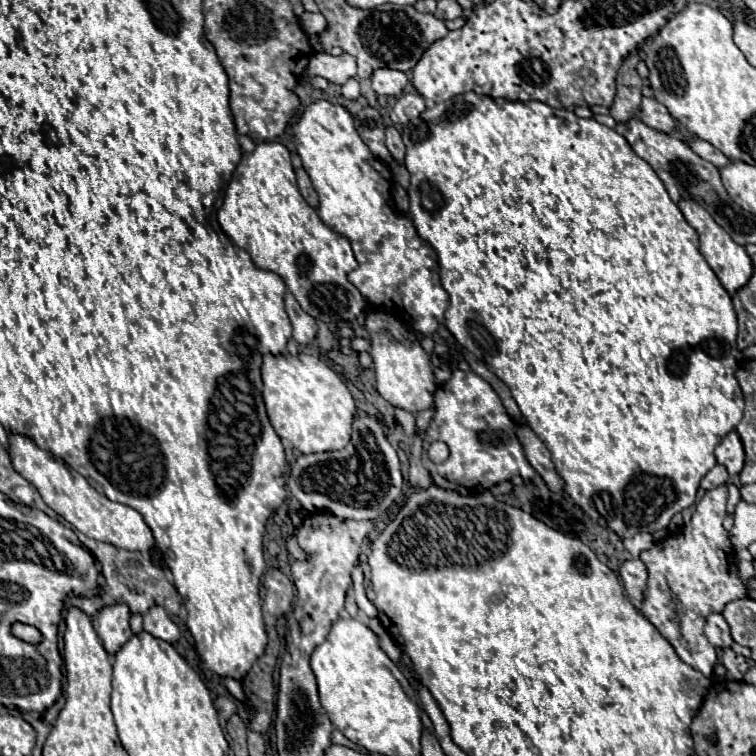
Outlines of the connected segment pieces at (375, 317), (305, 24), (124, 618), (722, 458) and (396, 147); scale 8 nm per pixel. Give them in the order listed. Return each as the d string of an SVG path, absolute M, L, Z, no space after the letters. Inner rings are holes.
M369 310L365 318L365 328L371 338L371 358L375 364L377 392L393 406L399 406L407 412L421 412L433 406L435 378L429 362L429 354L421 348L415 332L405 326L401 320L393 318L383 310ZM381 330L387 330L381 334Z
M303 12L299 16L299 24L301 28L307 32L307 34L317 34L325 28L325 18L317 12L317 14L311 14L311 12Z
M125 604L103 608L97 614L95 628L97 628L97 634L99 634L105 650L111 656L133 636L131 628L129 628L129 618L131 618L131 614Z
M735 430L729 432L719 442L719 446L715 448L715 456L717 456L717 462L719 464L725 464L727 466L729 474L739 474L741 472L743 462L745 462L745 452L743 452L741 438L739 438L739 434Z
M387 126L387 128L385 128L385 138L387 138L387 148L389 148L389 152L393 154L393 158L395 158L397 162L403 162L403 158L405 158L405 144L403 144L403 140L401 140L399 130L393 128L393 126Z

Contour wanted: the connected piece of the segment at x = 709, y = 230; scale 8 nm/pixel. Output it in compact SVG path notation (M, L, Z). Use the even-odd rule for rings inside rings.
M681 200L679 210L683 212L685 220L699 232L699 242L701 242L701 254L705 256L707 264L713 268L713 272L717 274L717 278L721 280L723 288L733 294L733 288L741 288L741 284L745 284L745 280L749 280L749 272L753 272L753 264L749 264L749 256L745 252L743 246L735 244L733 238L711 218L711 214L699 206L695 200Z

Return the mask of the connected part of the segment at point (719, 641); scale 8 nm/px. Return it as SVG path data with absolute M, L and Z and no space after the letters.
M711 614L707 618L705 636L717 648L731 648L731 644L733 644L733 638L731 638L731 632L729 632L729 624L725 622L725 618L721 614Z

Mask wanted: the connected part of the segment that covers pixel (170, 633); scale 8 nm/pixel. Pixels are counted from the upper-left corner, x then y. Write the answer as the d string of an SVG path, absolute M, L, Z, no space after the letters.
M153 606L143 616L143 630L169 644L175 644L179 640L179 628L171 622L171 618L165 614L165 610L161 606Z

